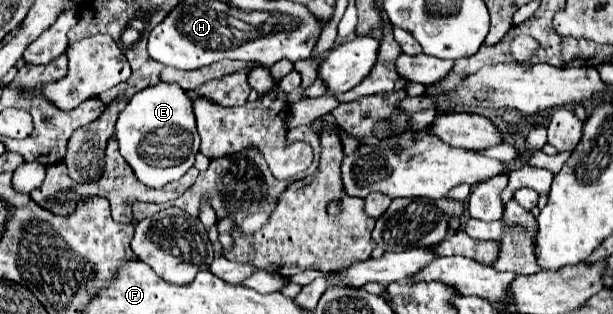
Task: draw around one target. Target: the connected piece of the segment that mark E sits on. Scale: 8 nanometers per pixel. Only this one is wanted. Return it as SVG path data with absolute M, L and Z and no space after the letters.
M160 82L156 86L150 86L134 94L134 98L126 104L126 108L118 116L118 122L114 126L114 138L118 140L118 150L122 158L132 166L138 180L154 188L162 188L164 184L172 180L180 180L194 166L194 158L200 150L200 138L196 132L192 100L186 96L186 92L178 84L166 84L166 82Z

